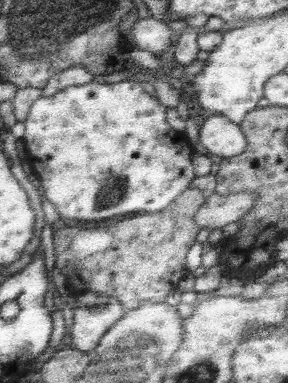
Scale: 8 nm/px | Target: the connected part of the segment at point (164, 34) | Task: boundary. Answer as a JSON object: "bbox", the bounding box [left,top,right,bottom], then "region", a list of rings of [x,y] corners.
{"bbox":[131,16,178,55],"region":[[[151,16],[138,20],[131,27],[131,33],[135,40],[134,47],[148,50],[154,55],[161,55],[167,51],[171,45],[174,45],[174,40],[178,36],[178,33],[173,33],[164,21],[153,19]]]}

